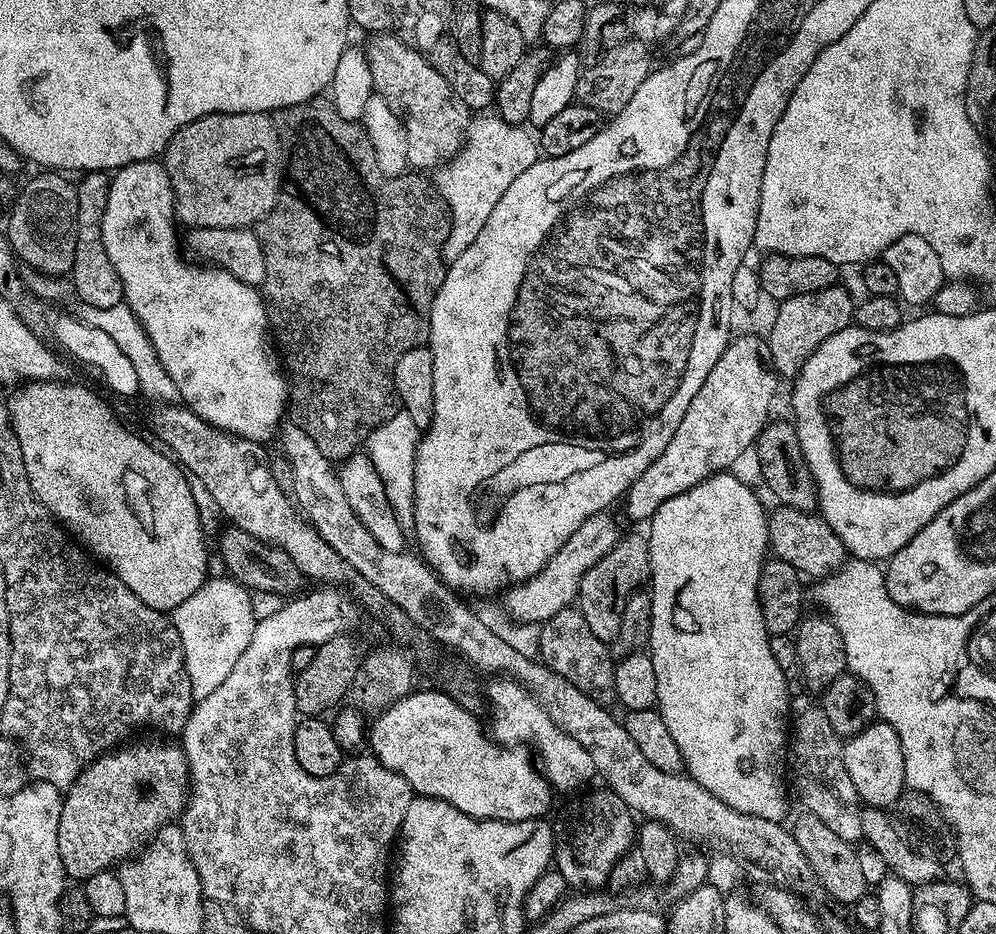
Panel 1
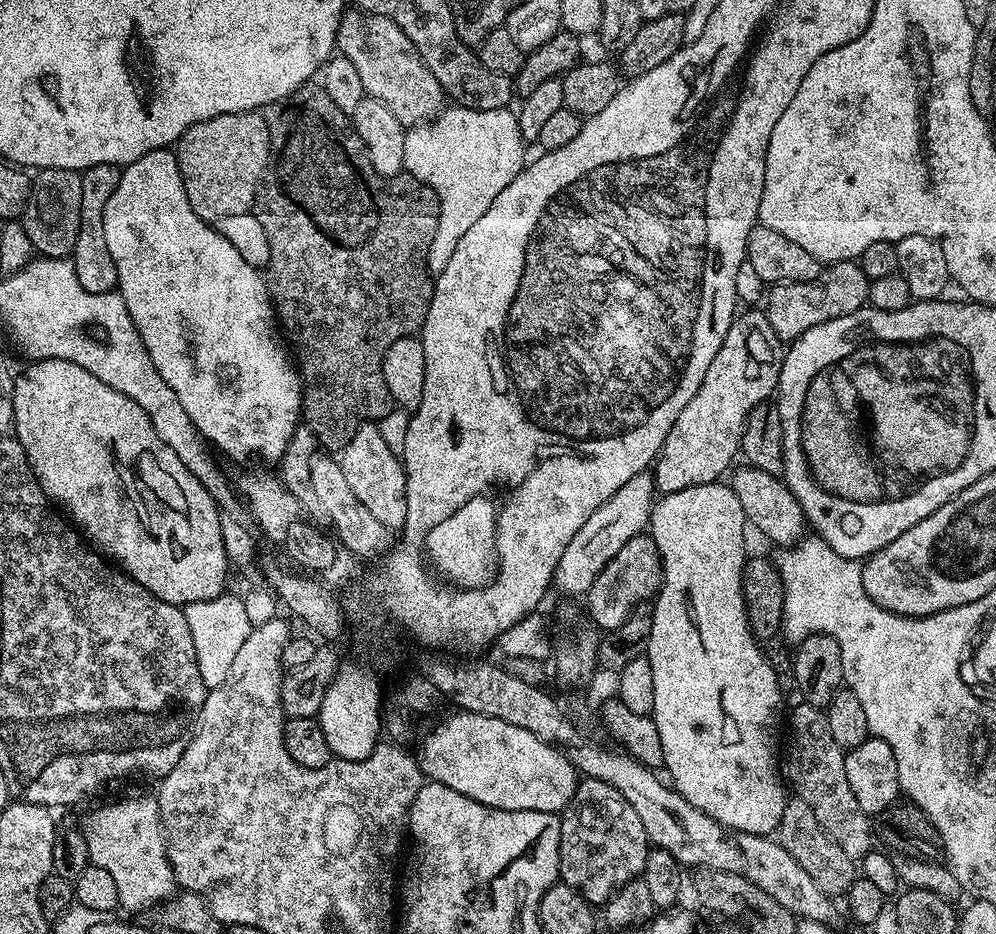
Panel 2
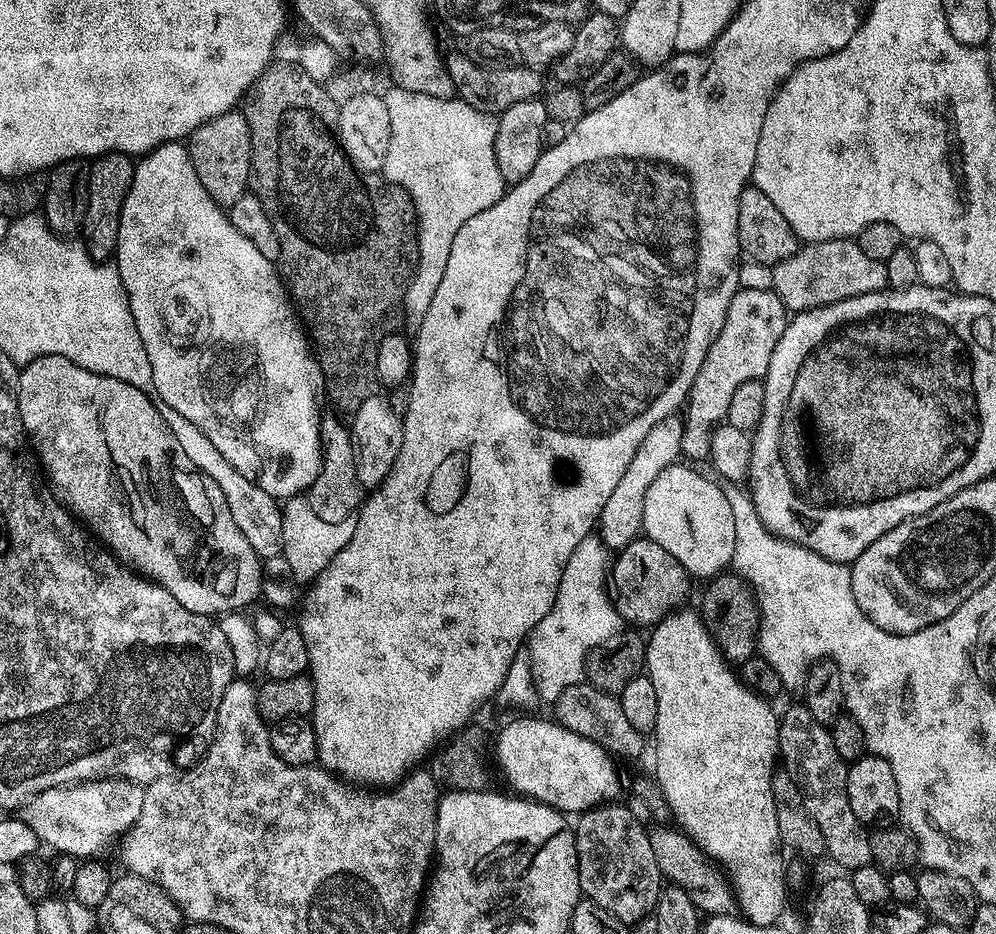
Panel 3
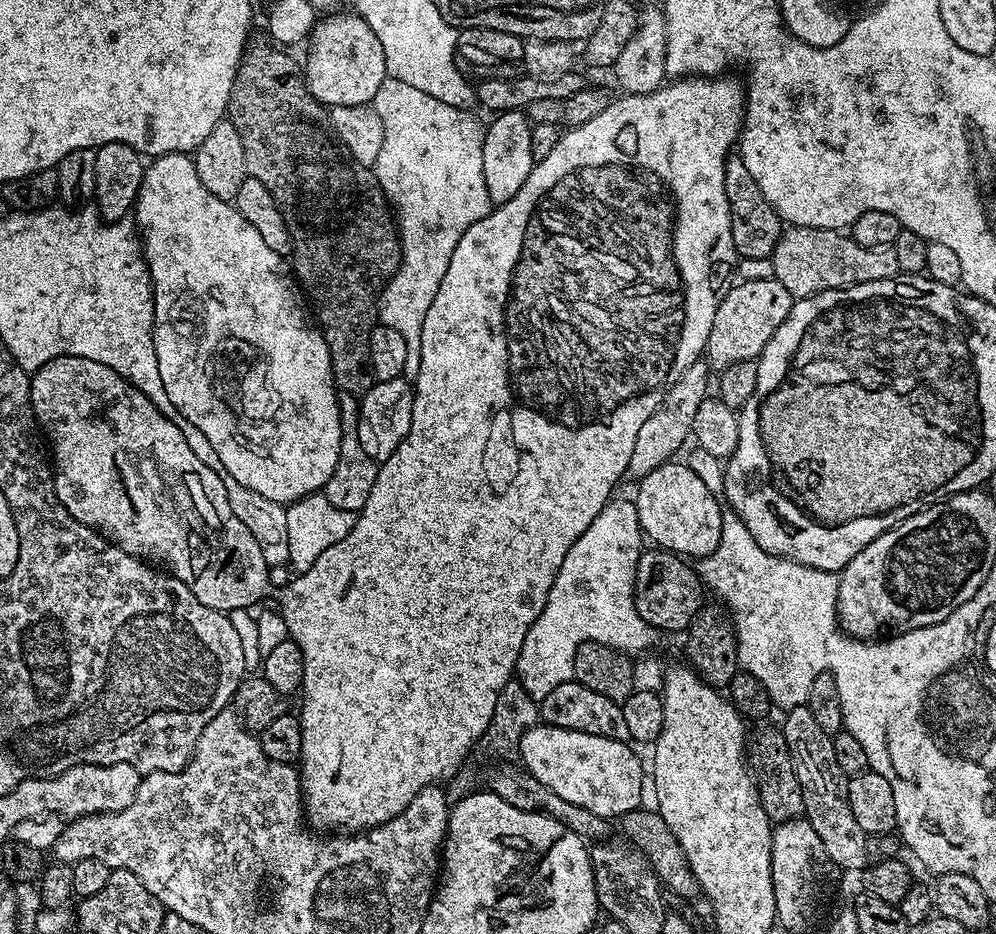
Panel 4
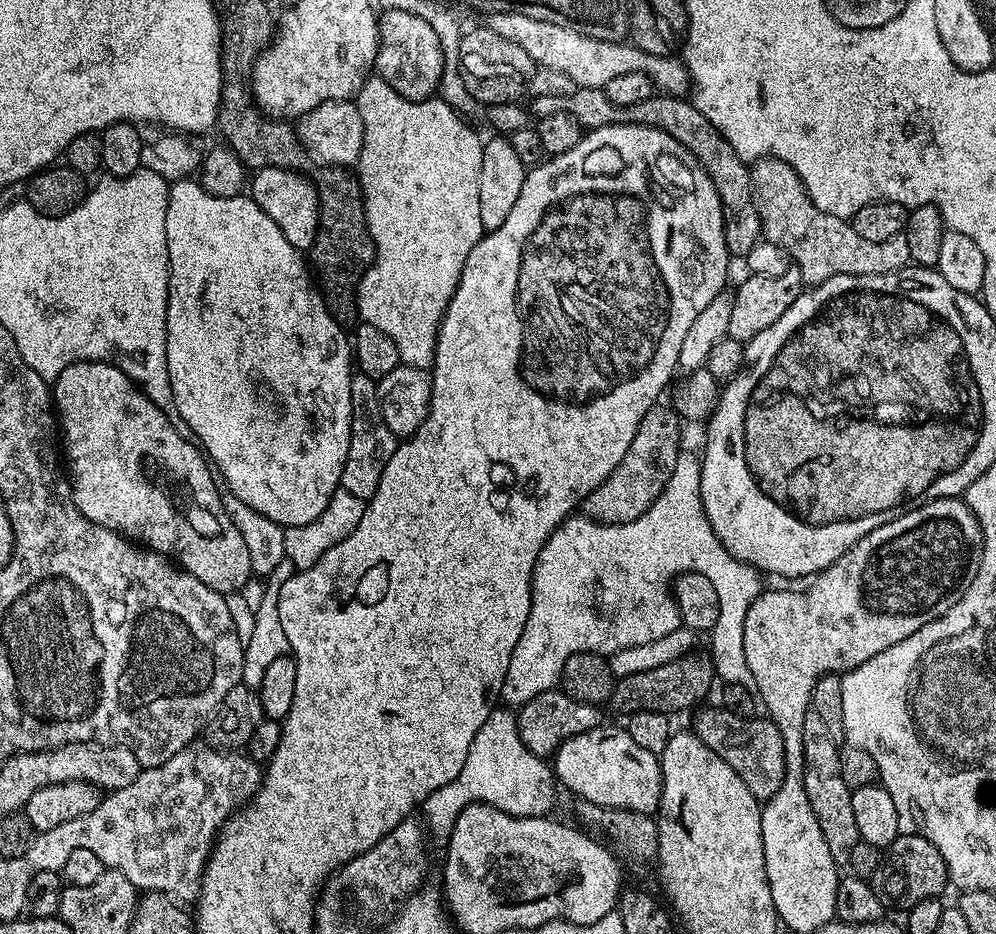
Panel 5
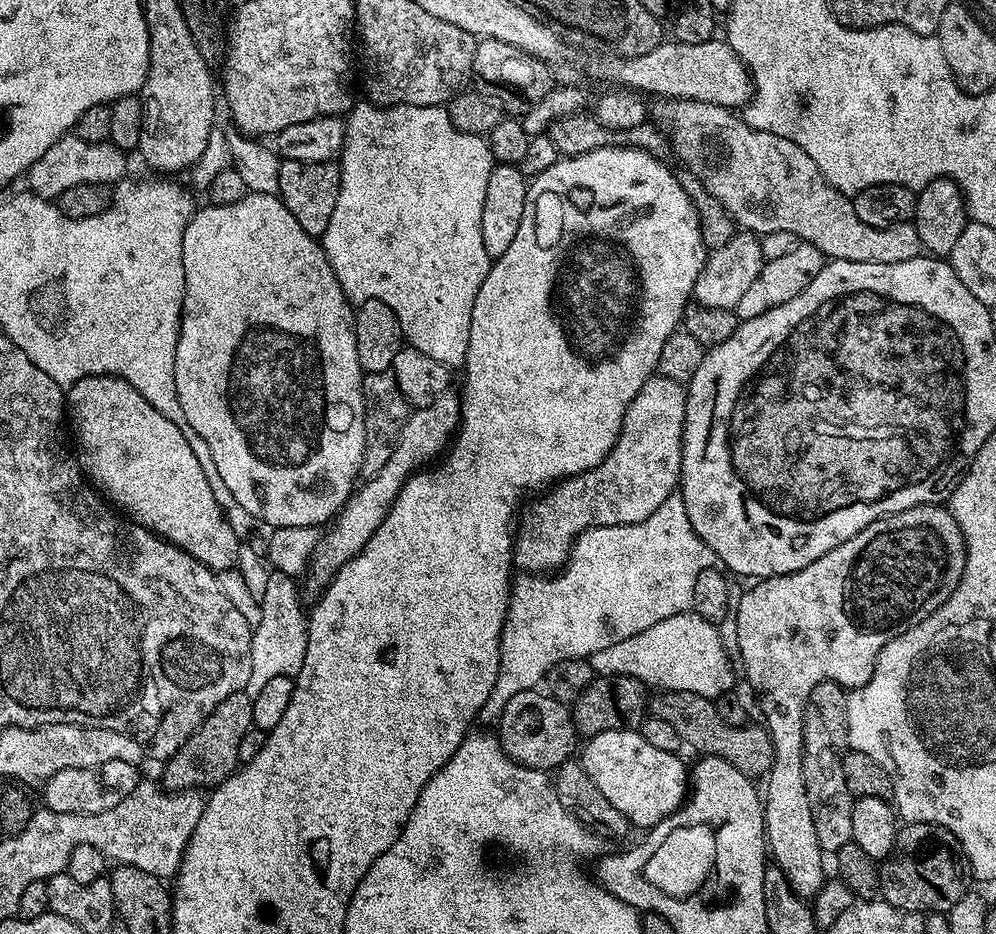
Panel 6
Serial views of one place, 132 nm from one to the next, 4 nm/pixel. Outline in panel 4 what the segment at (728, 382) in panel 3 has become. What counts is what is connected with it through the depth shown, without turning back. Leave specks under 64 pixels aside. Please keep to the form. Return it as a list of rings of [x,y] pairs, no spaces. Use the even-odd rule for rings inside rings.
[[[775,278],[762,282],[740,280],[733,283],[718,306],[718,314],[714,314],[714,326],[710,326],[710,338],[706,349],[709,369],[723,370],[734,366],[734,362],[746,362],[760,357],[766,342],[770,342],[770,338],[774,338],[774,330],[778,330],[778,326],[782,326],[782,322],[786,322],[793,303],[794,297],[790,294],[790,290],[786,290],[786,286],[782,286],[782,282],[778,282]]]

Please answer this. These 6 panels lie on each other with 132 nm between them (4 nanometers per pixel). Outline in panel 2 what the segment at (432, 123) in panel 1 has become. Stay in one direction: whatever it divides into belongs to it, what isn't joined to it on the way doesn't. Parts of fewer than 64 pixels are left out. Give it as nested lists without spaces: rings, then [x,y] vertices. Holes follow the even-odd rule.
[[[351,11],[341,15],[336,48],[339,55],[354,66],[354,74],[362,78],[365,97],[382,102],[382,106],[386,106],[386,110],[405,126],[422,124],[439,116],[446,104],[444,87],[434,74],[430,74],[414,42],[410,42],[390,18],[373,12]]]

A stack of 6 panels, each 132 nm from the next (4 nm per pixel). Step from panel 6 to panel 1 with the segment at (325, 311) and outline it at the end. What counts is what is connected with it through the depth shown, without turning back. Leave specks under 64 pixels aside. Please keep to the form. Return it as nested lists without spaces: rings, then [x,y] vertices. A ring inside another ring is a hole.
[[[159,159],[127,164],[124,168],[115,169],[111,173],[110,194],[106,198],[106,214],[102,214],[102,246],[106,246],[106,254],[110,254],[110,262],[114,262],[114,270],[118,270],[118,278],[122,278],[124,283],[123,303],[127,304],[128,309],[135,314],[142,330],[150,338],[150,342],[158,354],[158,362],[162,366],[162,370],[166,370],[166,374],[170,374],[170,378],[174,378],[174,386],[178,386],[178,394],[183,407],[189,408],[194,414],[198,414],[198,418],[210,422],[216,428],[229,432],[231,436],[241,436],[257,442],[268,442],[271,436],[273,439],[277,435],[278,429],[285,419],[283,416],[286,416],[290,384],[282,371],[277,349],[270,339],[268,316],[264,313],[264,301],[261,293],[253,285],[234,278],[234,274],[223,272],[220,268],[195,266],[190,263],[182,255],[182,248],[178,243],[178,232],[176,236],[176,228],[178,229],[178,221],[172,202],[172,183],[168,177],[168,171],[164,169],[163,163]]]

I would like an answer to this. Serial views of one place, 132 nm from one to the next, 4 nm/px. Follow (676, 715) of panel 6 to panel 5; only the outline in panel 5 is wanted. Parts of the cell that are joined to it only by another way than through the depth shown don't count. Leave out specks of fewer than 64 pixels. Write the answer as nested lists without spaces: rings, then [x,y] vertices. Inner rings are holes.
[[[723,706],[703,708],[695,713],[697,716],[694,731],[698,739],[710,746],[714,754],[718,754],[735,770],[738,778],[746,782],[750,794],[754,794],[757,800],[763,802],[778,794],[786,770],[786,754],[782,734],[778,734],[778,726],[774,726],[774,722],[767,718],[747,720],[738,714],[727,712]]]

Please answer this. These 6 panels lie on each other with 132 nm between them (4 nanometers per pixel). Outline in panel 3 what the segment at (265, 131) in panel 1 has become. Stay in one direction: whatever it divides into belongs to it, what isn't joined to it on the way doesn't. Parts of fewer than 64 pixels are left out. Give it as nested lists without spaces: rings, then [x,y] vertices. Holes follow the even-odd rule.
[[[233,110],[198,126],[187,137],[186,147],[194,170],[198,170],[198,182],[206,188],[217,206],[231,206],[249,191],[252,175],[252,135],[243,111]]]

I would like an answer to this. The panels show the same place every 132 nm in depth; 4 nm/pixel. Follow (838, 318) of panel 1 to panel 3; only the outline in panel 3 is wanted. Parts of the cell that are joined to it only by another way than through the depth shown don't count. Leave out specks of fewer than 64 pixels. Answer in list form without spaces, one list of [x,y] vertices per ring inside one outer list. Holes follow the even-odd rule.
[[[855,239],[827,240],[821,244],[805,243],[795,255],[778,262],[772,268],[772,291],[778,294],[789,313],[805,312],[822,306],[830,306],[834,302],[842,302],[846,298],[854,298],[862,294],[885,291],[888,279],[884,269],[884,261],[870,258],[860,248]]]

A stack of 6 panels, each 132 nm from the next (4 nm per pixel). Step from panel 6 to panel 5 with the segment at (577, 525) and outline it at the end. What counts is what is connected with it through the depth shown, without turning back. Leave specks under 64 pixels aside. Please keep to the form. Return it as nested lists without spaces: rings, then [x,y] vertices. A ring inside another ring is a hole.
[[[657,406],[644,415],[638,426],[638,434],[634,434],[634,442],[630,442],[630,450],[626,450],[626,458],[622,458],[620,465],[610,474],[610,478],[606,478],[606,482],[602,482],[602,486],[598,486],[584,499],[583,515],[590,520],[599,520],[602,524],[621,524],[642,515],[662,494],[666,482],[670,482],[674,462],[678,462],[682,451],[680,427],[682,421],[671,407]]]

